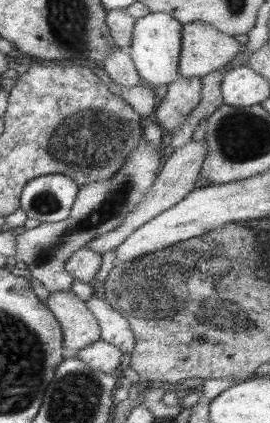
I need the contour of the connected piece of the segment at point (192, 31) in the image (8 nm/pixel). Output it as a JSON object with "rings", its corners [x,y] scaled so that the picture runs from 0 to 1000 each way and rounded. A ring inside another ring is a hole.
{"rings":[[[681,54],[670,64],[659,175],[674,184],[744,184],[852,149],[889,113],[859,85],[793,69],[778,57]]]}

